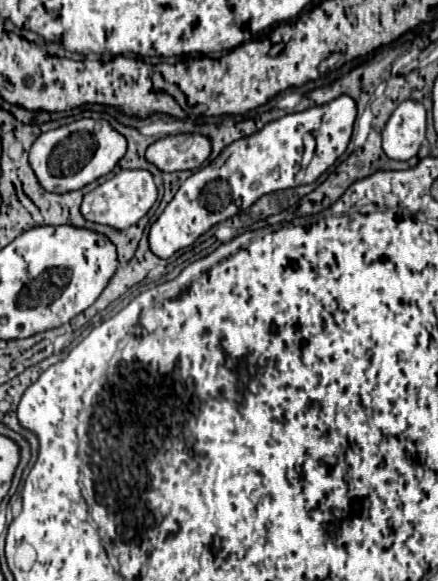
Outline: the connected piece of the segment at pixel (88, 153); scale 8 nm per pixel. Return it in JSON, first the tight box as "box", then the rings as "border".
{"box":[29,117,127,193],"border":[[[83,117],[79,121],[61,125],[41,133],[29,151],[29,163],[39,183],[53,193],[81,189],[95,179],[107,175],[127,151],[127,139],[105,119]]]}

